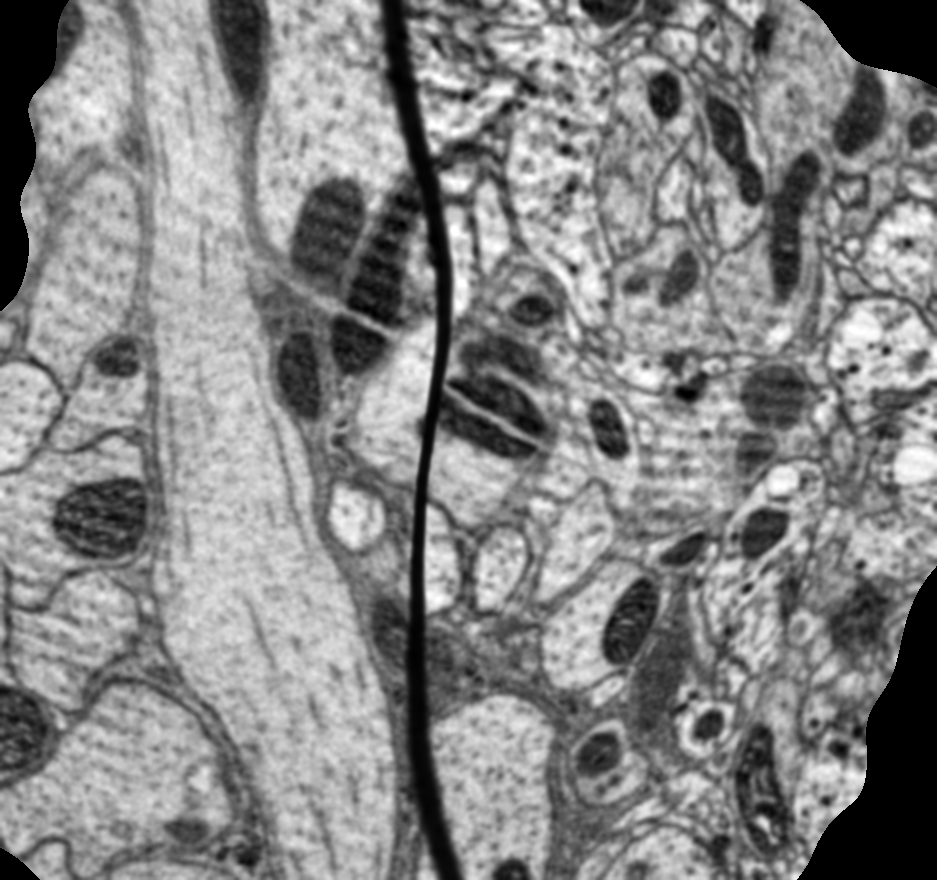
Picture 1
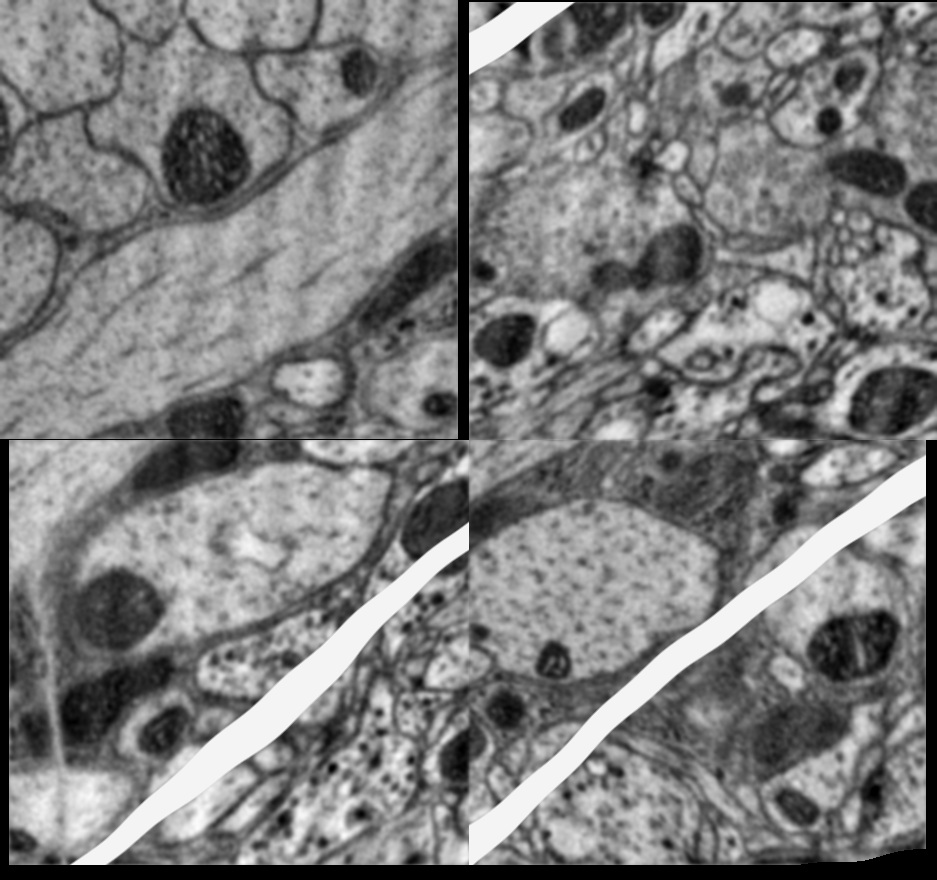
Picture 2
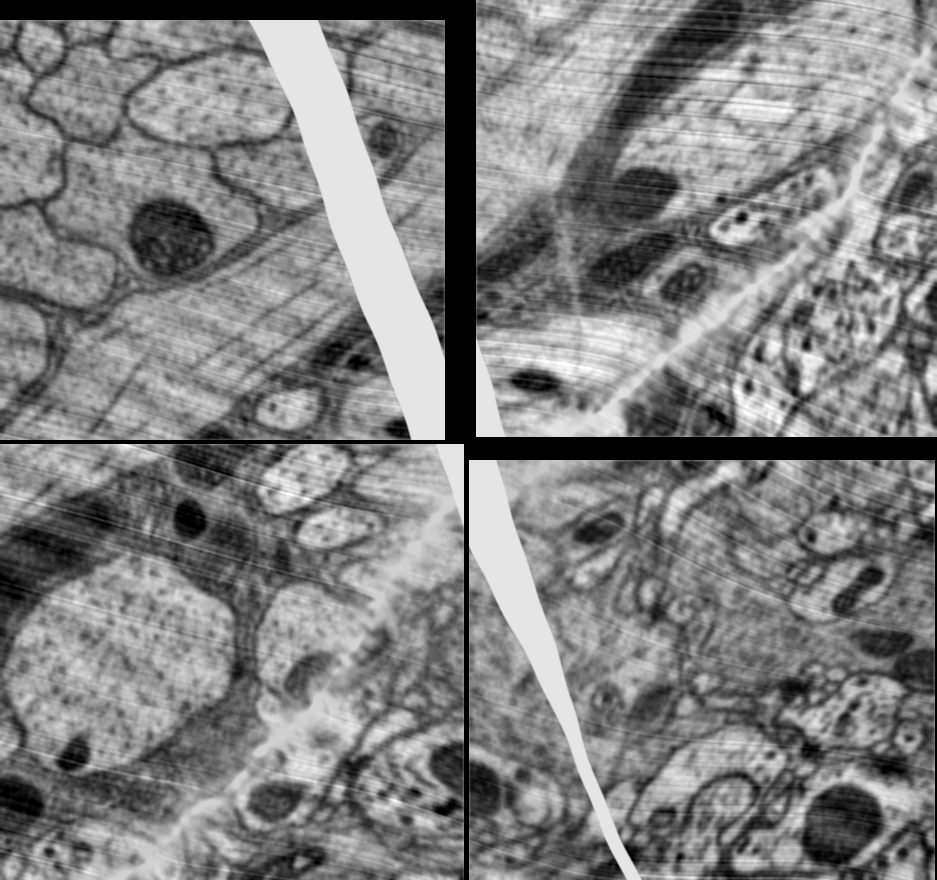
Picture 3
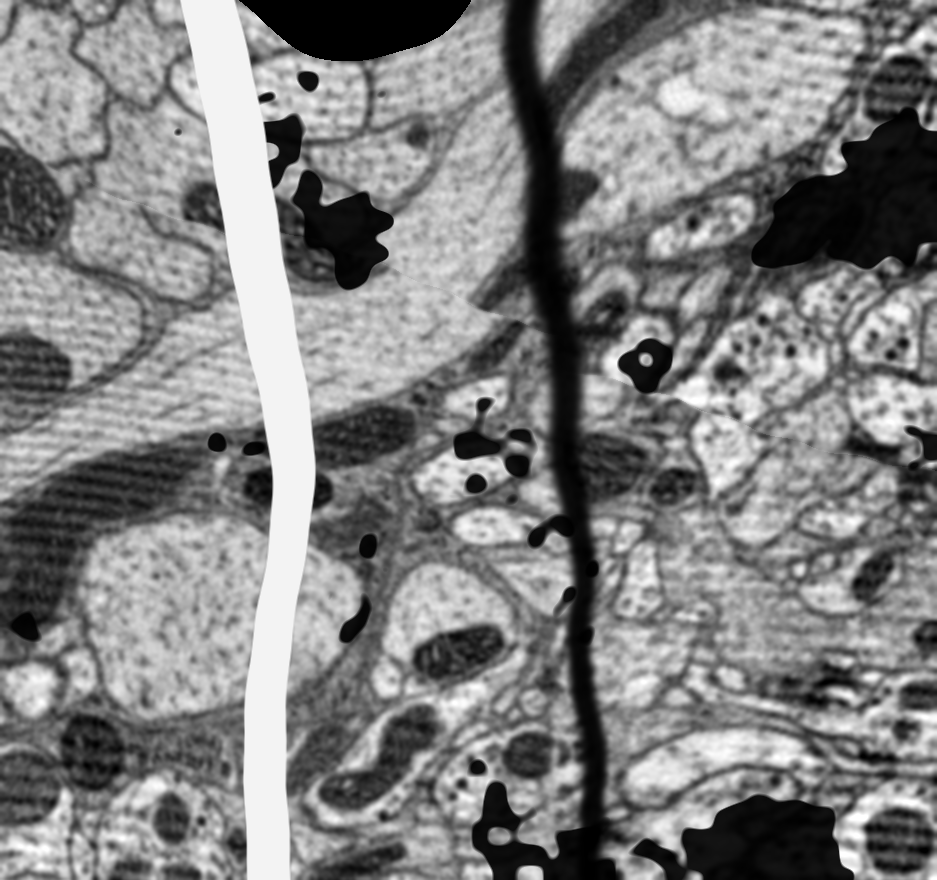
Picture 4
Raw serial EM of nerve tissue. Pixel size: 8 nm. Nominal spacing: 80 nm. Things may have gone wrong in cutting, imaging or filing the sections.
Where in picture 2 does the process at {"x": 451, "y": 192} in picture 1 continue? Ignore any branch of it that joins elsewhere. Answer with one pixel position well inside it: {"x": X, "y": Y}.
{"x": 278, "y": 755}

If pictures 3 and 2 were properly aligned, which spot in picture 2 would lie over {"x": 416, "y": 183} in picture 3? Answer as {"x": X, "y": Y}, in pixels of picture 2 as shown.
{"x": 393, "y": 134}

